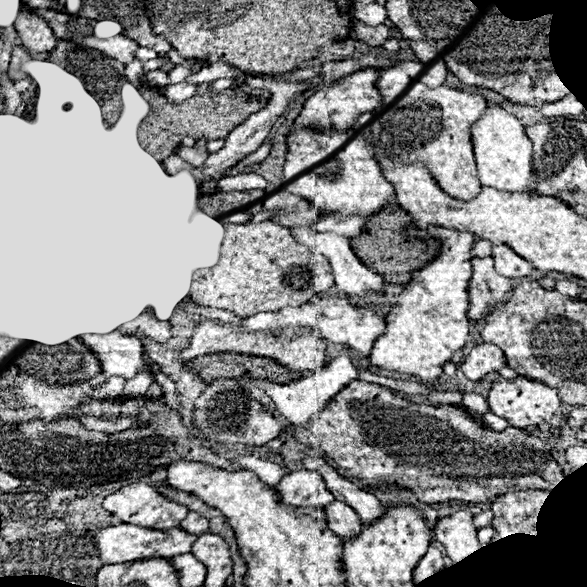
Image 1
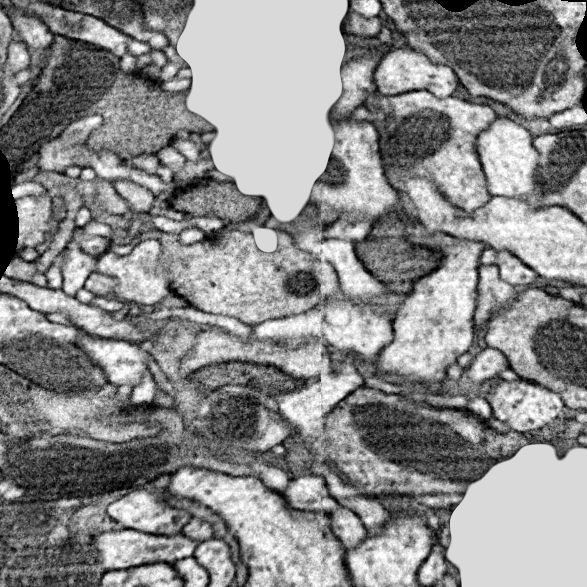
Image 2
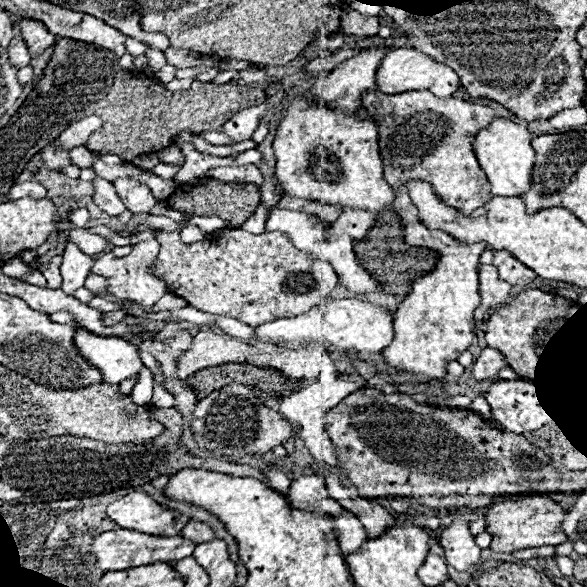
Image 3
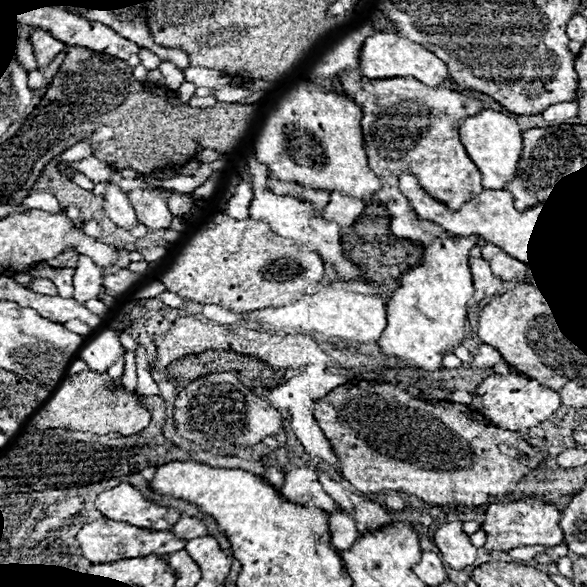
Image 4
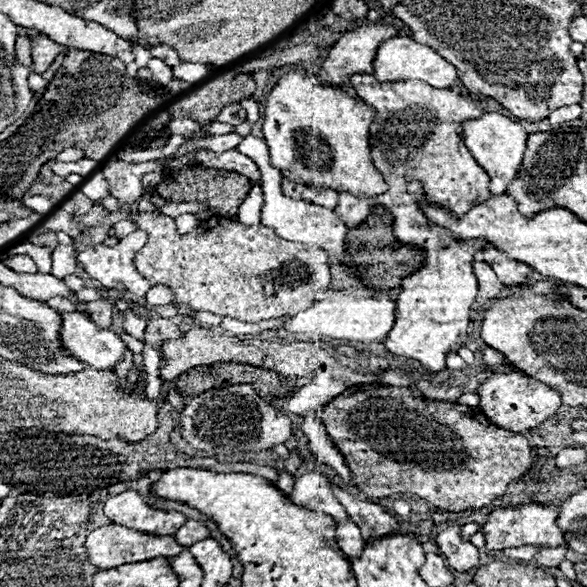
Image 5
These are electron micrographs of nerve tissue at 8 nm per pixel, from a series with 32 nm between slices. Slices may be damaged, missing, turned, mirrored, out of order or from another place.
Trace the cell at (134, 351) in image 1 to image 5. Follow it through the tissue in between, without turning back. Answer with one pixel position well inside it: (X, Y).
(102, 348)

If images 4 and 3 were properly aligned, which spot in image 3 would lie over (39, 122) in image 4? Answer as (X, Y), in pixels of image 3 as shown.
(30, 114)

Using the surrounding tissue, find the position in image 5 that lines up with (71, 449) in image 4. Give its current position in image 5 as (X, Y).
(78, 452)

